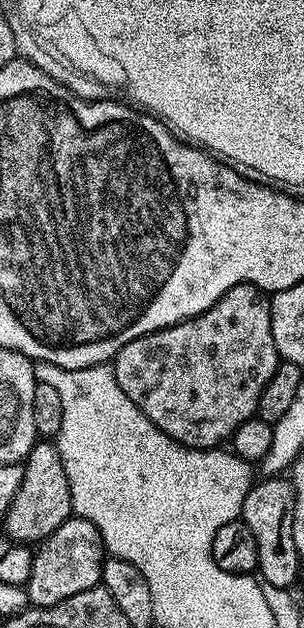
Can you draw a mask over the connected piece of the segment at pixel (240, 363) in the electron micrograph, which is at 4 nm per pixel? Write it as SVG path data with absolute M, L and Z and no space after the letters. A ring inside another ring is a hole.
M252 284L234 286L225 296L218 298L202 314L192 316L169 328L159 328L145 336L134 338L118 350L114 367L122 394L158 426L172 440L188 448L215 449L231 437L242 422L256 416L258 398L274 374L280 356L274 346L270 330L270 300L261 289Z

